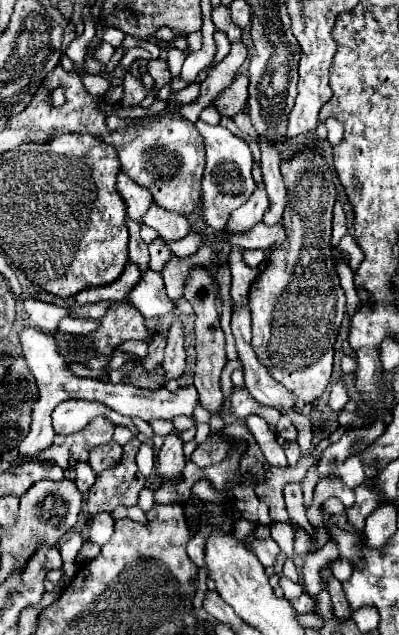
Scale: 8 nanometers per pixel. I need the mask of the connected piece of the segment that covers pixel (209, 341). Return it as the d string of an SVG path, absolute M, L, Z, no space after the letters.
M194 269L192 277L188 277L188 285L184 289L184 297L192 303L196 315L196 369L194 369L194 387L198 389L200 403L216 413L222 409L222 391L220 391L220 373L226 365L224 351L224 333L220 329L220 317L216 311L216 283L204 269Z

